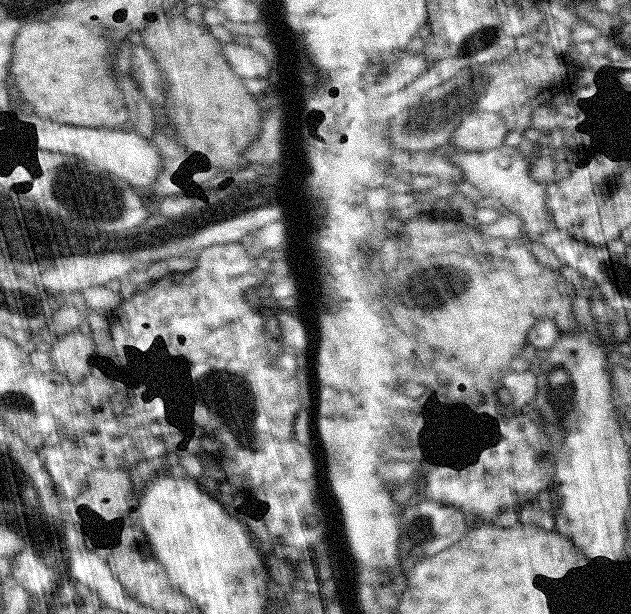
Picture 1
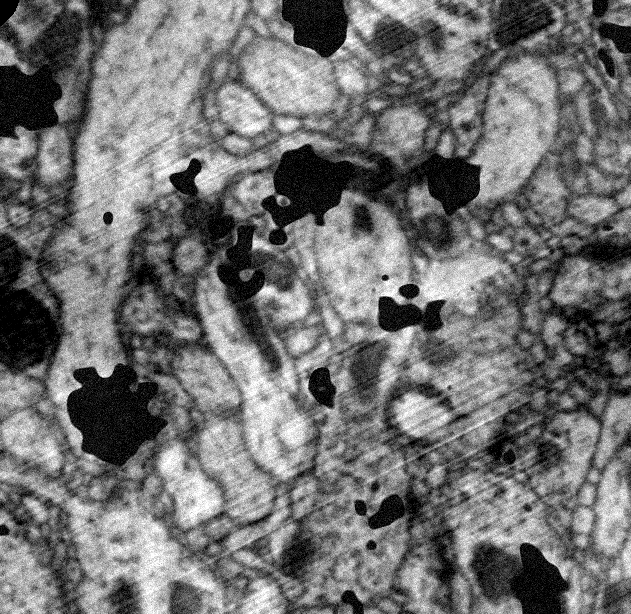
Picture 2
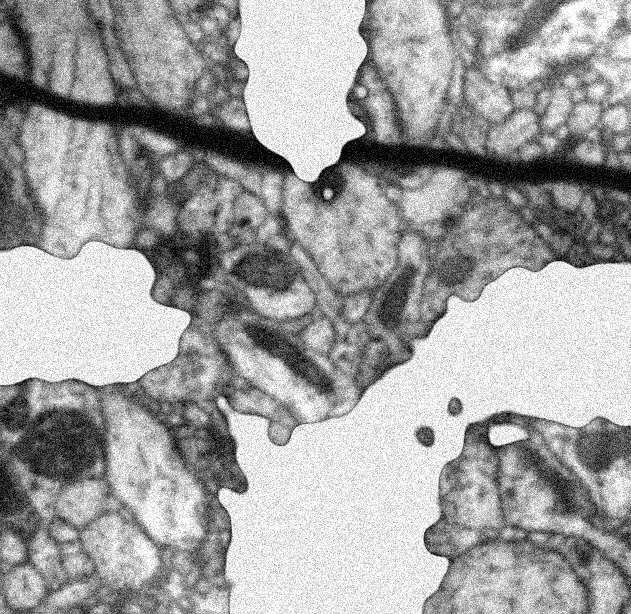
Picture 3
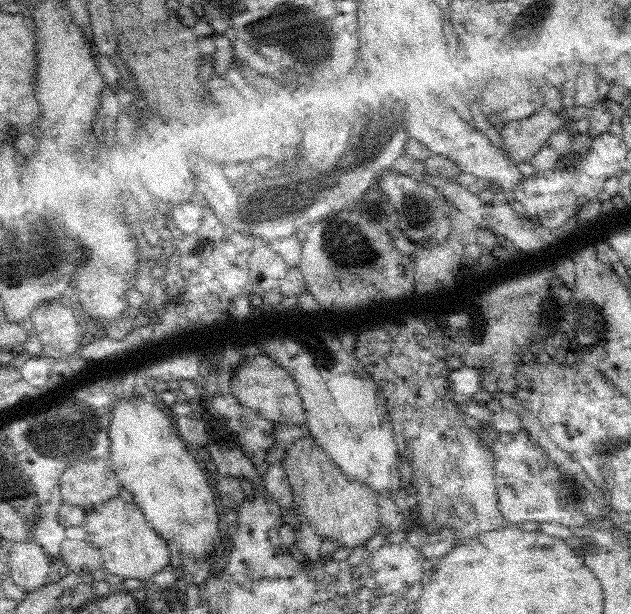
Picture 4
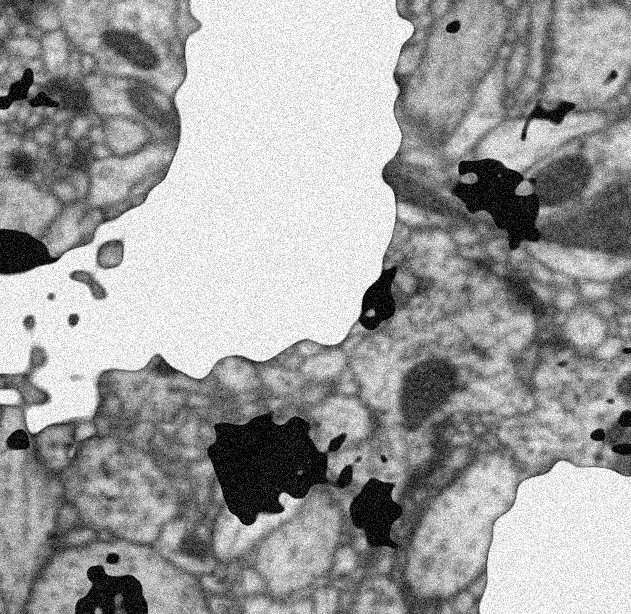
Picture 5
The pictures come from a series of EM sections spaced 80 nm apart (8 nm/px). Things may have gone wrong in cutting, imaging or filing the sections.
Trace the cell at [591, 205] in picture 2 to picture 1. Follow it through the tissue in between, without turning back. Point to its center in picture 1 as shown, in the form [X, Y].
[482, 132]

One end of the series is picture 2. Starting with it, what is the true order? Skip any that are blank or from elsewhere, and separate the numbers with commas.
2, 3, 4, 5, 1

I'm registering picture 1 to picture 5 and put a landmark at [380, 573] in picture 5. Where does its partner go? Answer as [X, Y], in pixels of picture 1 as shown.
[285, 582]

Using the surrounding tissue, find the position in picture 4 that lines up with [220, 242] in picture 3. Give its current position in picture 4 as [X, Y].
[241, 298]

